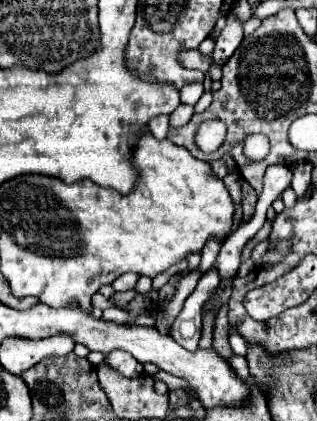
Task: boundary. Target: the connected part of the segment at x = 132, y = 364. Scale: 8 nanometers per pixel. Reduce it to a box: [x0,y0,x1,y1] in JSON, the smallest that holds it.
[104,351,144,377]

